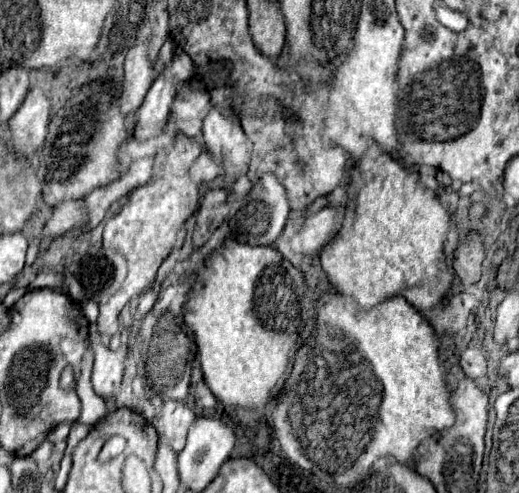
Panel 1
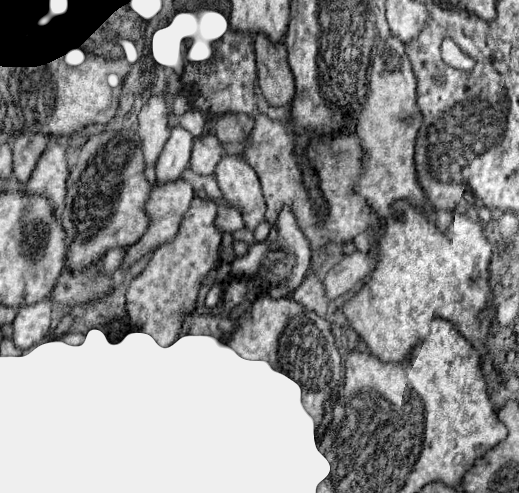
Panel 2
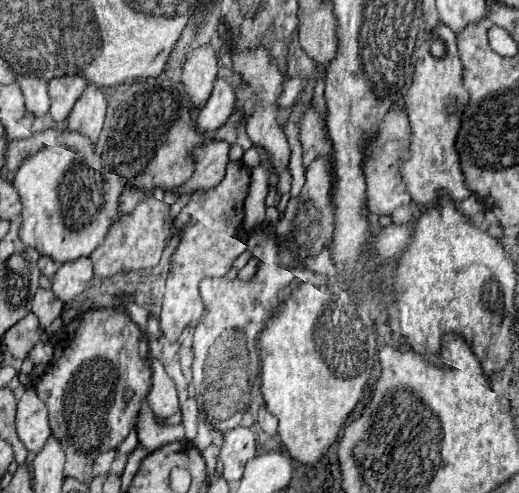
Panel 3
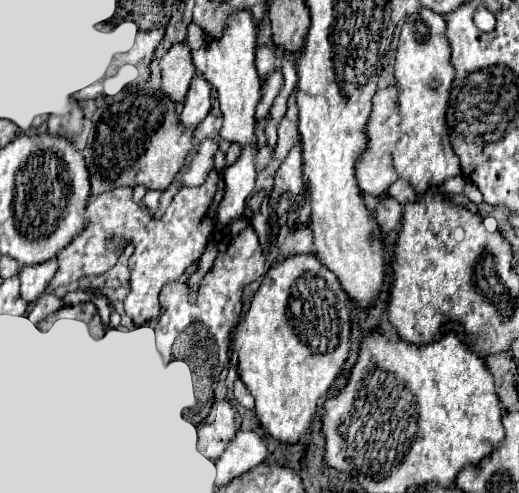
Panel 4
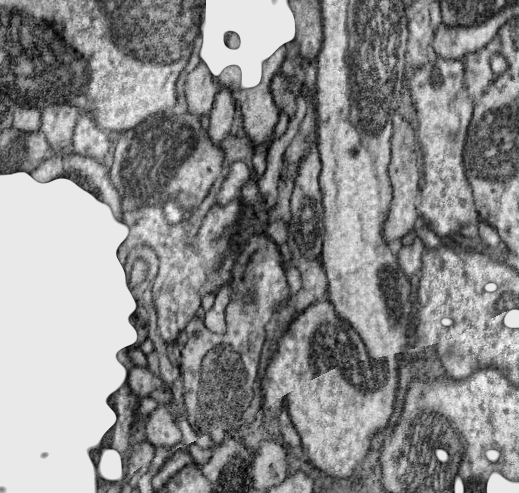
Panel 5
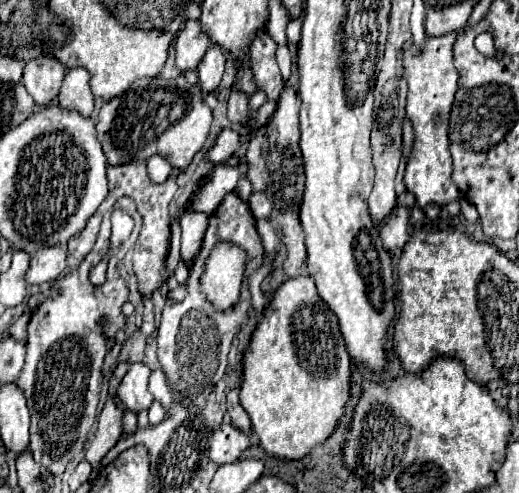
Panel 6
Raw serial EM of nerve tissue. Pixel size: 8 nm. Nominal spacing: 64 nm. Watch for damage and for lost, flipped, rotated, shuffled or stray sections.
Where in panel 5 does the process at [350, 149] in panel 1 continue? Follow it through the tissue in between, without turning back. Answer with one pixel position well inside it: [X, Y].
[443, 110]

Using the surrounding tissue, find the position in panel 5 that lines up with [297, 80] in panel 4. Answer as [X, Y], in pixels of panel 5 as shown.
[317, 102]

